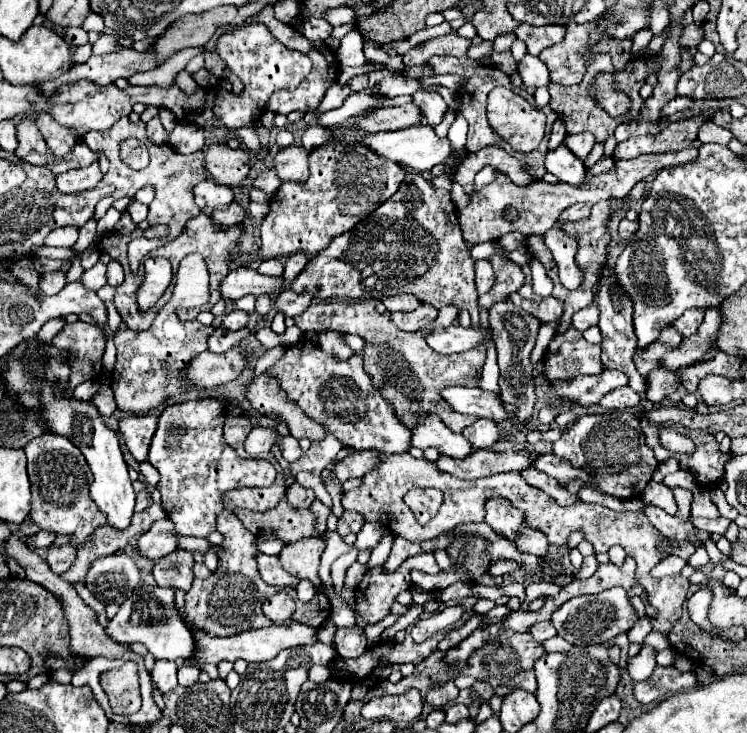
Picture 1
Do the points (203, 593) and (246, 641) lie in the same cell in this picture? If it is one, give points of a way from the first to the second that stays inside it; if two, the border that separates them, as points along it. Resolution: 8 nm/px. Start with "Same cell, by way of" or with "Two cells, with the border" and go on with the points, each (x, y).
Two cells, with the border (186, 593), (186, 617), (197, 628), (204, 630), (207, 634), (211, 634), (211, 636), (232, 636), (233, 634), (252, 630), (253, 628), (264, 628)

